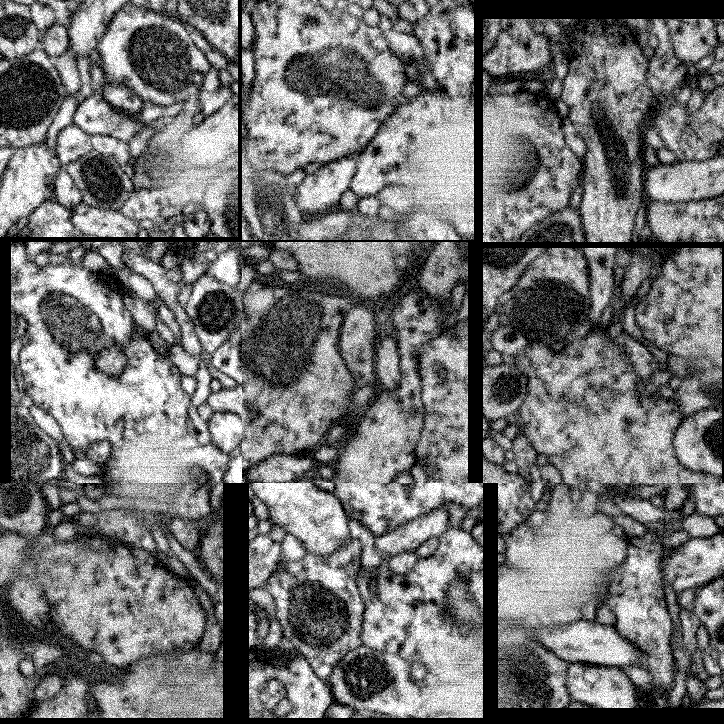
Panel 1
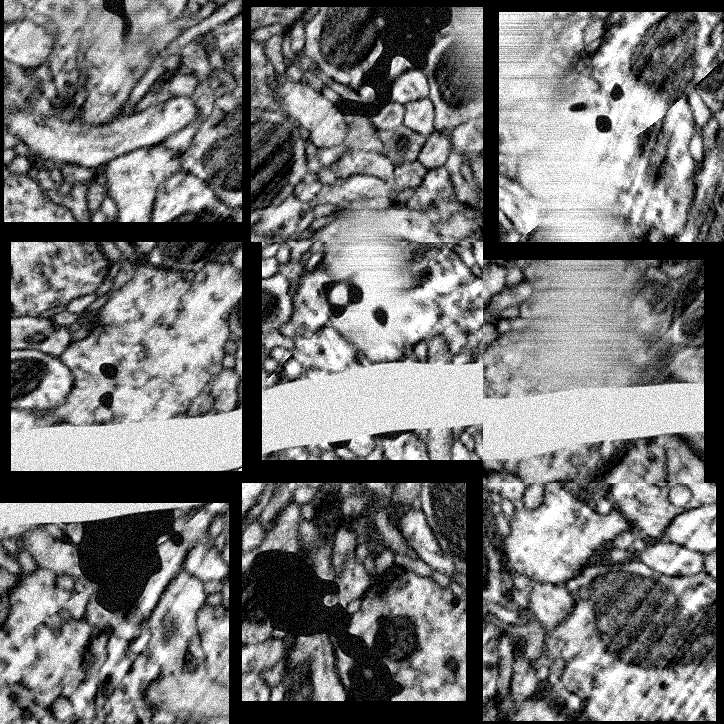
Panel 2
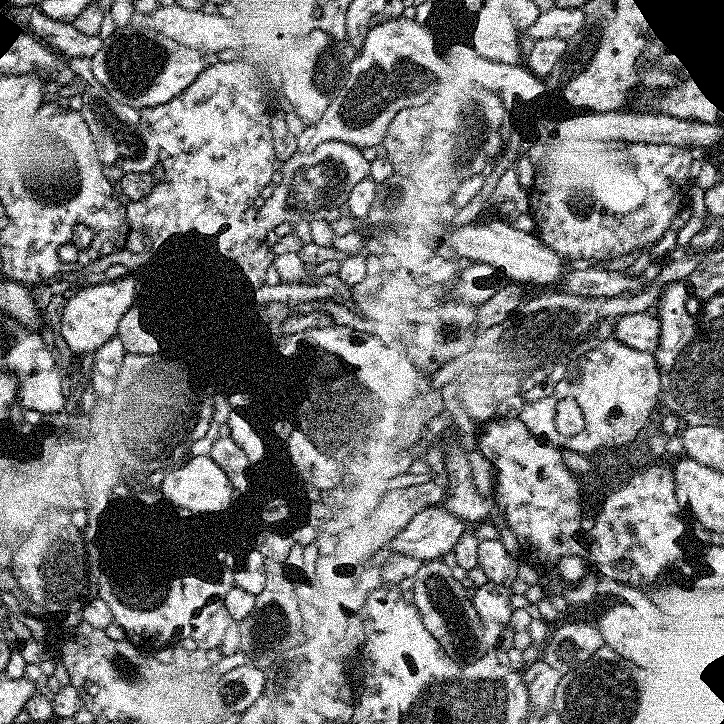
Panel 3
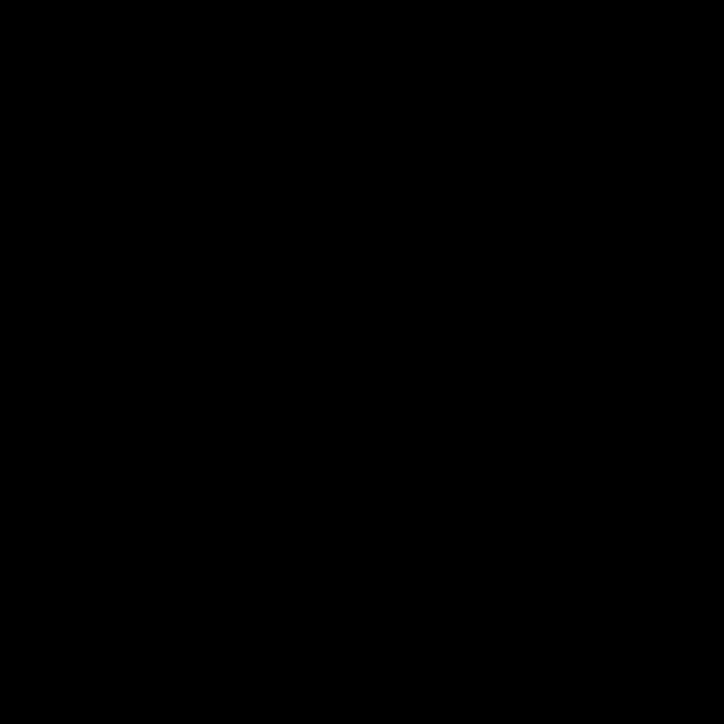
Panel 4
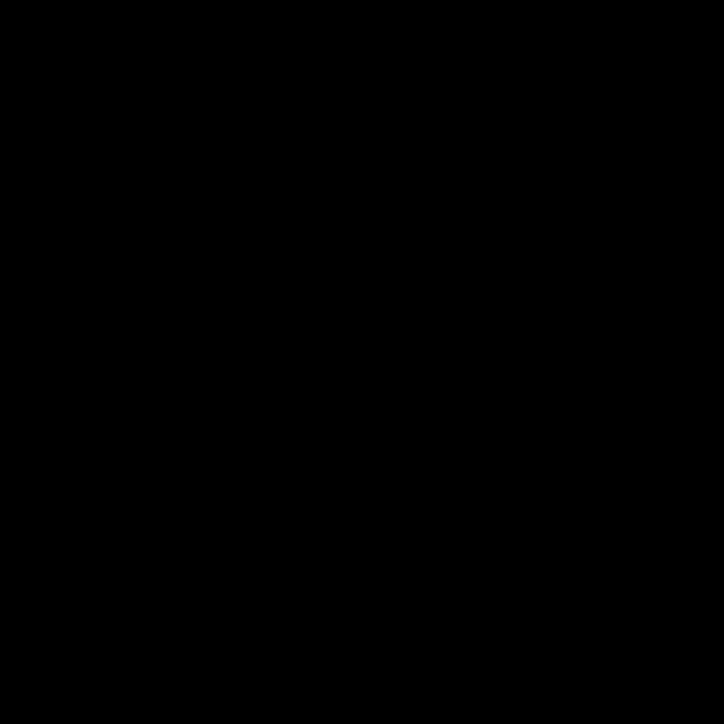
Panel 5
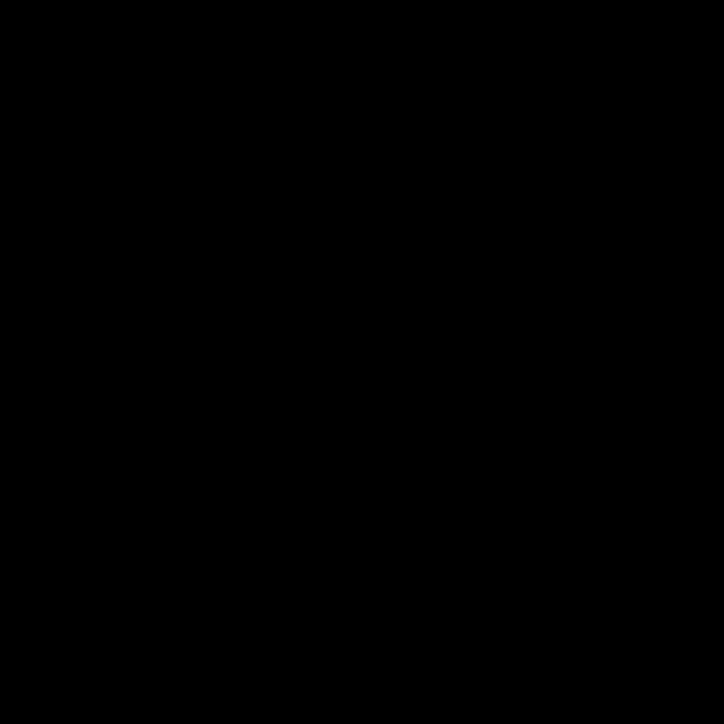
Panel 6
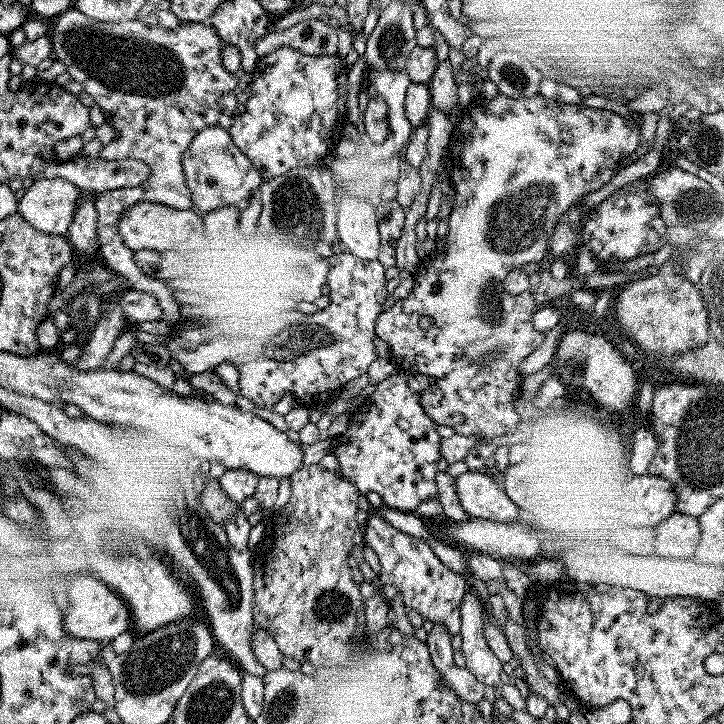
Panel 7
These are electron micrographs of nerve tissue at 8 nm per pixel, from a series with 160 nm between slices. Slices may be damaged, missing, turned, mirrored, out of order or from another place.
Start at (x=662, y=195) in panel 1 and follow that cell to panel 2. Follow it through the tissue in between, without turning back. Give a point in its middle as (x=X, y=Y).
(x=184, y=683)

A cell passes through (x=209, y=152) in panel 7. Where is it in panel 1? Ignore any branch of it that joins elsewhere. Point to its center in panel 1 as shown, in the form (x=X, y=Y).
(x=517, y=687)

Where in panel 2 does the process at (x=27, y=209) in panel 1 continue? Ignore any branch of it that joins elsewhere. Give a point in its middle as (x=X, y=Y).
(x=532, y=218)

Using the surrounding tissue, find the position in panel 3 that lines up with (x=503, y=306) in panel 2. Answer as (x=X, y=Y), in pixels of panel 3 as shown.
(x=466, y=527)

